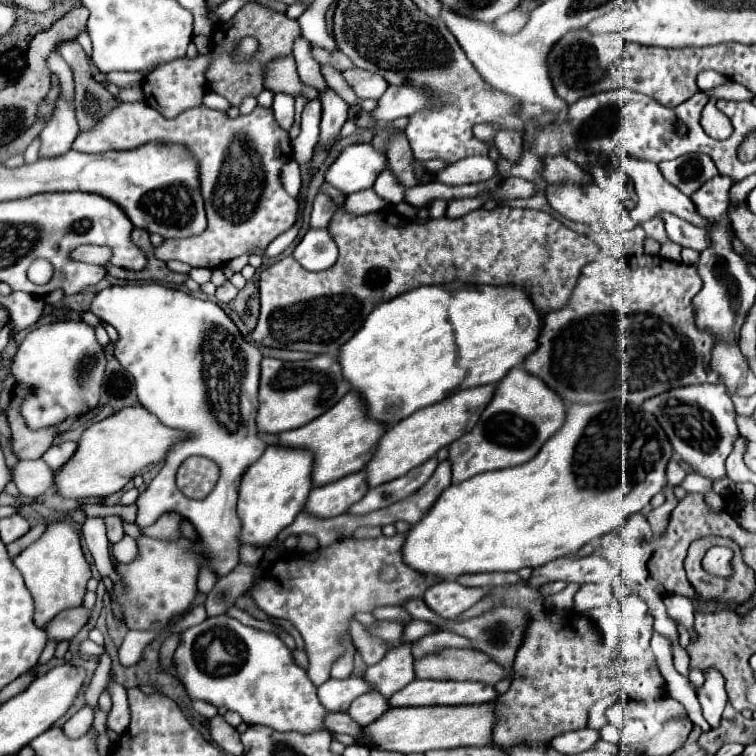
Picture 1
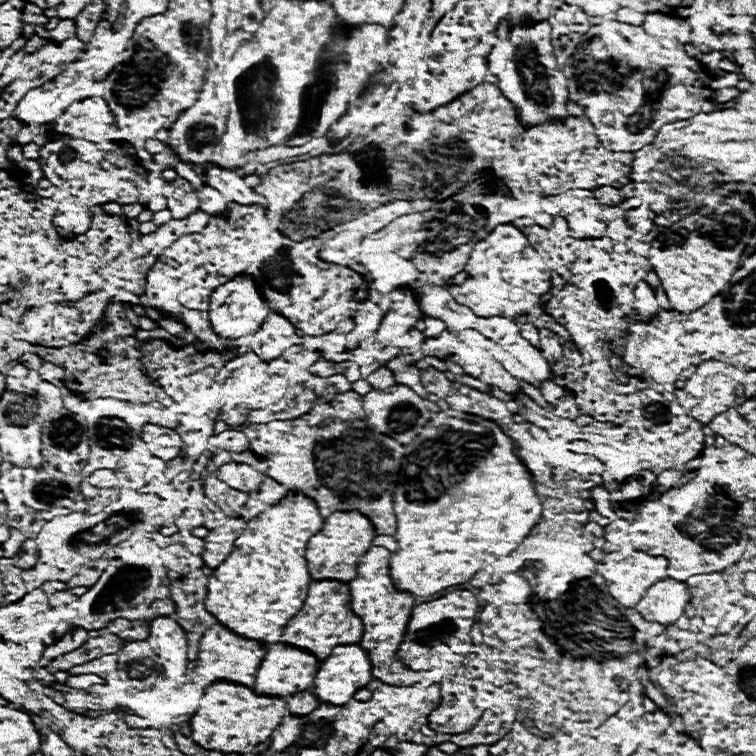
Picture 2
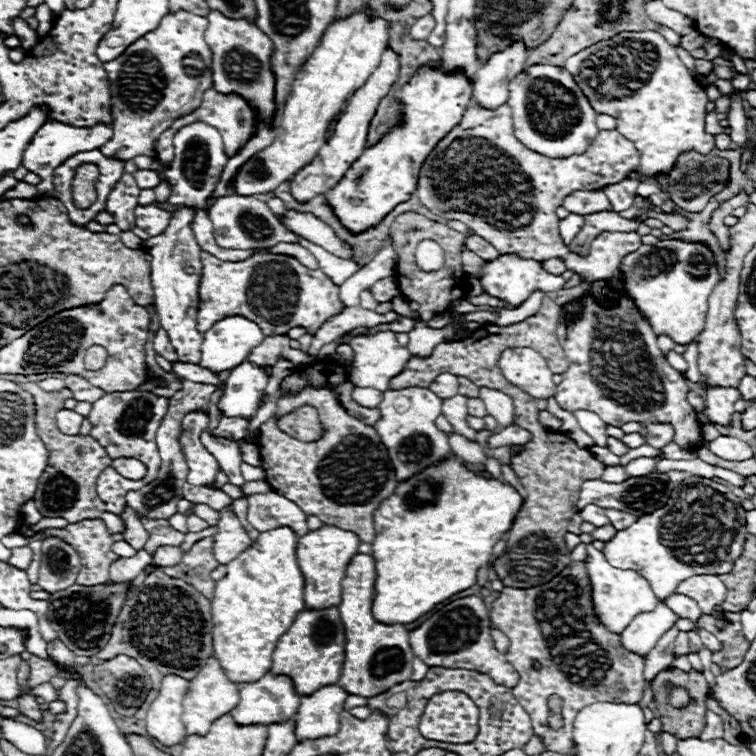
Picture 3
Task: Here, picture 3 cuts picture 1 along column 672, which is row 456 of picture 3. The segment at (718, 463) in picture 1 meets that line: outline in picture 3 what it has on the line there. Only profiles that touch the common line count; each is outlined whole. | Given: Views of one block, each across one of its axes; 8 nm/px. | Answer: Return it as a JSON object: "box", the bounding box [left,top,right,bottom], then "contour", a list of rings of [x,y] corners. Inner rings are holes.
{"box":[376,388,452,482],"contour":[[[404,388],[404,390],[388,390],[384,392],[384,400],[378,406],[382,412],[380,422],[376,422],[376,432],[380,434],[380,440],[384,442],[390,458],[392,458],[392,466],[396,472],[396,480],[404,482],[408,478],[412,478],[414,474],[422,472],[424,468],[448,458],[452,454],[452,448],[448,444],[448,434],[440,432],[434,424],[436,416],[440,414],[442,408],[442,398],[434,398],[436,394],[428,388]]]}

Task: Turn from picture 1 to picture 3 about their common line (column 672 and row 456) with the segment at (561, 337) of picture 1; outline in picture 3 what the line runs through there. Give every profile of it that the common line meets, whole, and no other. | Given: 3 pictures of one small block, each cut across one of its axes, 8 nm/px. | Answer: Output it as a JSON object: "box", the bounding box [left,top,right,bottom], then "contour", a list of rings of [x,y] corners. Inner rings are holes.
{"box":[258,388,396,542],"contour":[[[308,388],[298,396],[278,394],[276,416],[260,426],[258,450],[262,456],[266,482],[278,494],[284,494],[284,498],[292,498],[292,502],[296,502],[306,514],[318,516],[324,524],[350,530],[362,542],[374,540],[376,534],[372,514],[382,500],[394,494],[396,474],[392,472],[392,462],[376,430],[360,422],[358,418],[352,418],[338,404],[334,392],[324,388]],[[304,404],[316,406],[320,422],[326,430],[324,438],[316,442],[298,442],[276,426],[276,418],[280,418],[280,414],[288,414],[288,410],[296,410],[296,406]]]}

